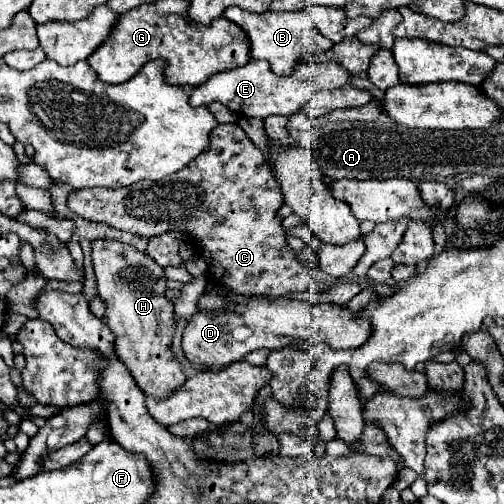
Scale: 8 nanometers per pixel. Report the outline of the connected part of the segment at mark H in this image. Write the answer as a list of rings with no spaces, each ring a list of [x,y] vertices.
[[[93,240],[91,258],[97,276],[99,298],[107,302],[107,326],[117,336],[115,352],[129,368],[133,380],[145,396],[167,398],[185,384],[181,364],[175,360],[171,340],[175,332],[173,304],[165,298],[163,268],[147,254],[115,240]]]

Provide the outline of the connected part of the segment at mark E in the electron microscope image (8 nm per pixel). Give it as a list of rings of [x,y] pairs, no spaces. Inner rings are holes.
[[[251,60],[249,64],[219,72],[211,76],[205,84],[197,86],[189,98],[189,104],[193,106],[209,106],[211,102],[221,102],[231,112],[247,118],[267,118],[269,114],[285,114],[291,116],[297,110],[301,110],[301,104],[309,100],[309,96],[317,90],[335,90],[349,84],[351,74],[341,68],[341,64],[311,64],[301,62],[293,68],[291,76],[277,76],[271,72],[269,64],[265,60]]]

